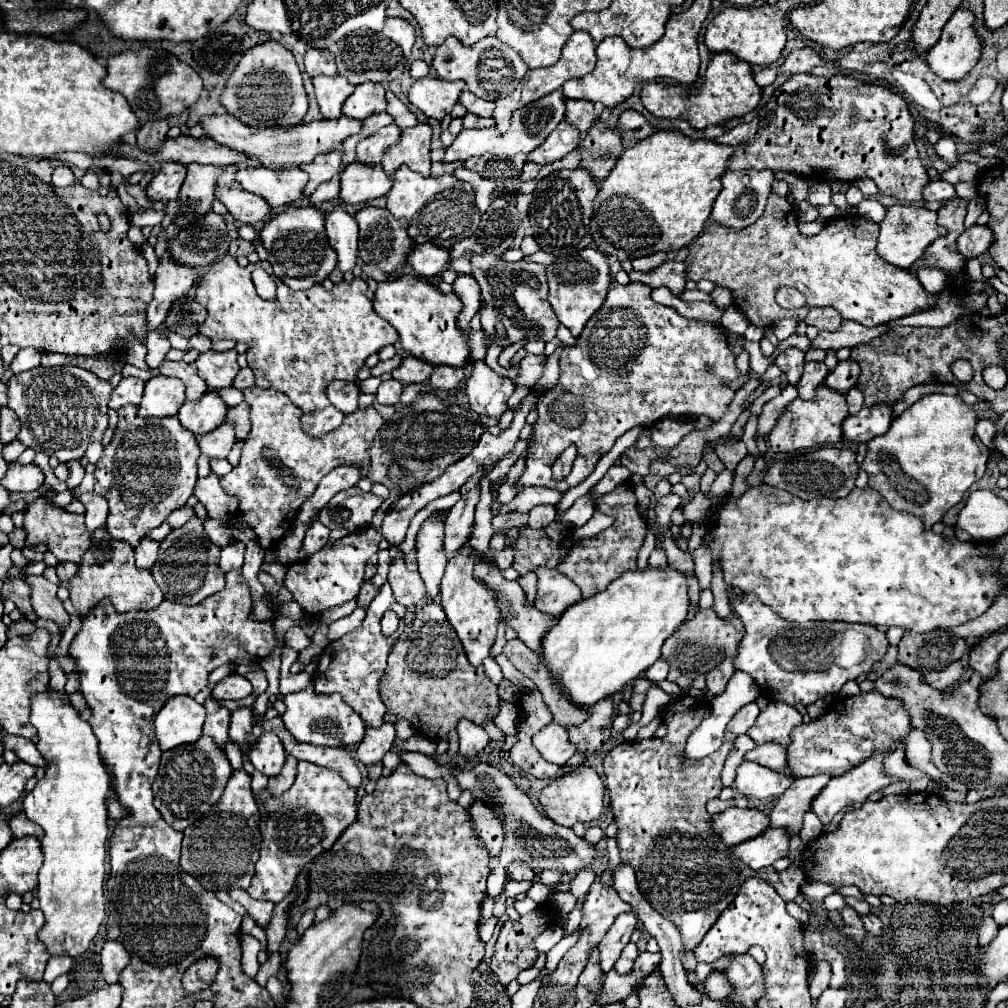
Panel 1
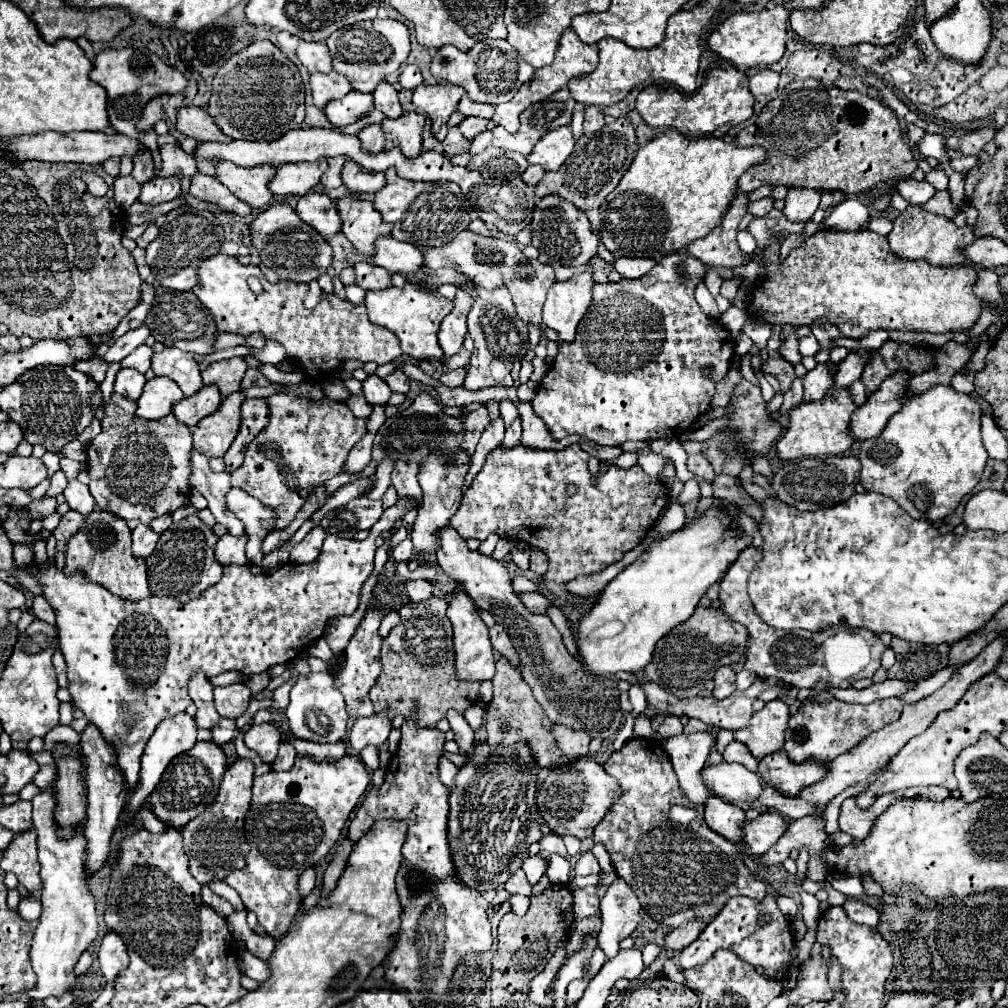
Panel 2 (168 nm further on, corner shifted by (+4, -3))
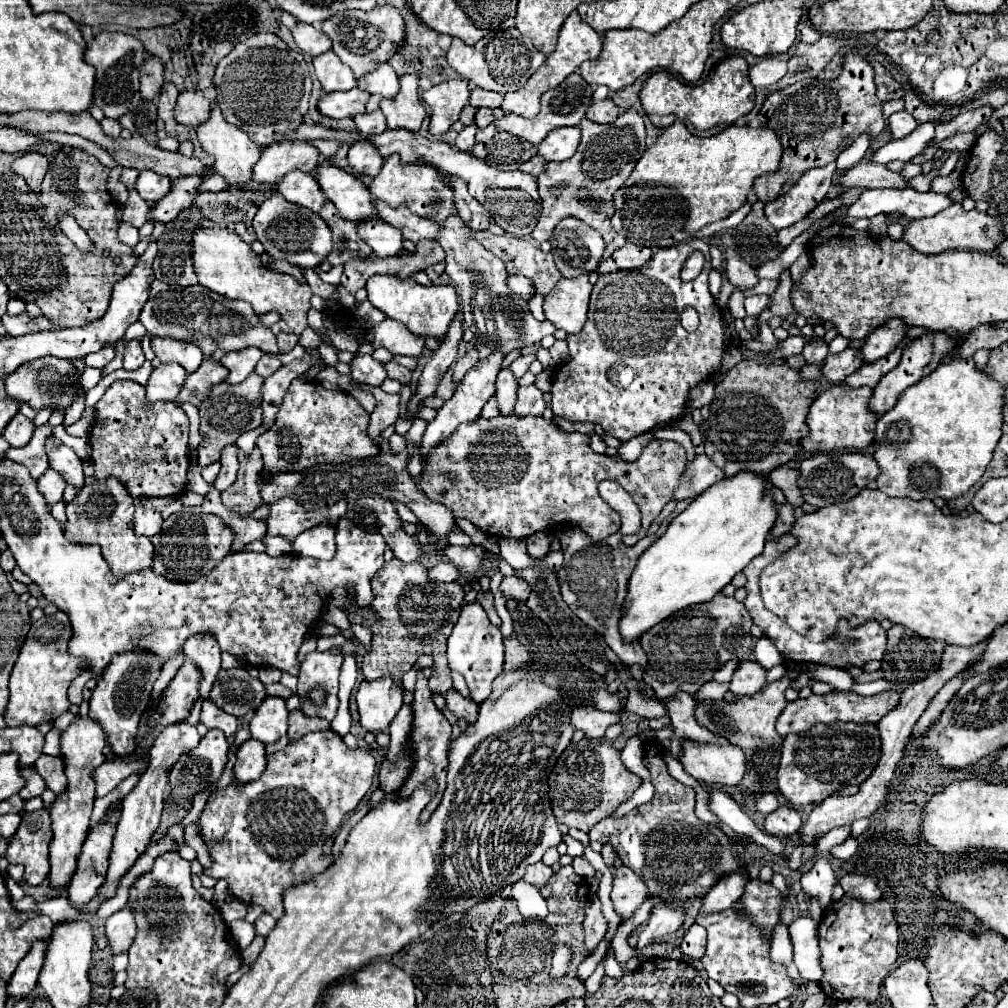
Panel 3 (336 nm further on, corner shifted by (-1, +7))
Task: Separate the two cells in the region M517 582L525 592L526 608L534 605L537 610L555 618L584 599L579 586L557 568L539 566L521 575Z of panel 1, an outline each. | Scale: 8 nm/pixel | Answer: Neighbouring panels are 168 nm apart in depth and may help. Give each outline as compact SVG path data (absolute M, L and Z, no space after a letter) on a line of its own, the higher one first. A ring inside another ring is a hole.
M539 566L534 571L538 578L534 604L537 610L557 618L569 606L584 599L579 586L557 568Z
M531 571L525 575L521 575L517 579L517 582L525 592L526 608L530 608L535 604L535 598L537 597L537 575L535 571Z

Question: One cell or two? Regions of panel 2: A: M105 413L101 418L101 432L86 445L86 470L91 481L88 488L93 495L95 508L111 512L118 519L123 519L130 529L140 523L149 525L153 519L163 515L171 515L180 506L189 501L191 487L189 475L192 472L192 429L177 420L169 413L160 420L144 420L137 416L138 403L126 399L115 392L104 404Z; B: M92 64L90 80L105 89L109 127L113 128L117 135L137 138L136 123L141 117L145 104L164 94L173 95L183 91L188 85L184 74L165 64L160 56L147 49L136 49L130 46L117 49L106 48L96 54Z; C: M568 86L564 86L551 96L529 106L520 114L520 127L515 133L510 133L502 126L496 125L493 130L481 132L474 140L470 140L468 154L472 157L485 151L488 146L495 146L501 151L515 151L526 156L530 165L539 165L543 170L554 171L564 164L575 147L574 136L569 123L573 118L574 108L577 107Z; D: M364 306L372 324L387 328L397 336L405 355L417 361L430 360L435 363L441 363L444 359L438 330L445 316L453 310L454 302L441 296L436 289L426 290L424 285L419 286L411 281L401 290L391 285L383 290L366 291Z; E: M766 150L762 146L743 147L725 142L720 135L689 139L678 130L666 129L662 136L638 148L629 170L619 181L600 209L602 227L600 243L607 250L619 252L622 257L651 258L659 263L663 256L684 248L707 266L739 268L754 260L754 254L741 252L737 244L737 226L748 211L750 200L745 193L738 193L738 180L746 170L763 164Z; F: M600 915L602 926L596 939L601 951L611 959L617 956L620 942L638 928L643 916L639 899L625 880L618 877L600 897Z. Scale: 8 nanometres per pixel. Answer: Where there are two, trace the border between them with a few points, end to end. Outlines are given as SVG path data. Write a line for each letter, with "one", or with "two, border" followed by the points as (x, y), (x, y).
A: one
B: one
C: two, border (568, 125), (562, 125), (549, 131), (532, 148), (527, 156)
D: one
E: two, border (737, 192), (730, 201), (721, 221), (705, 235), (691, 242), (687, 247)
F: one

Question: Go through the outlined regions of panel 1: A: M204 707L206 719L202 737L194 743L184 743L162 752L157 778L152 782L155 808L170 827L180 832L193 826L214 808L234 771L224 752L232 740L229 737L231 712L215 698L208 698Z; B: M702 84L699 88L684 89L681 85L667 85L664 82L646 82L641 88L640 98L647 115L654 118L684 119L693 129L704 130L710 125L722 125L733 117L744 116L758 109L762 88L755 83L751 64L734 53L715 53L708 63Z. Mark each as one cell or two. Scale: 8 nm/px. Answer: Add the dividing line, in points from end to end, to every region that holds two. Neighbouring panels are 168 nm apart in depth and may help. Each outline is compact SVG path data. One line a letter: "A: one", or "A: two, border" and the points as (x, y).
A: two, border (202, 735), (209, 735), (223, 752)
B: one

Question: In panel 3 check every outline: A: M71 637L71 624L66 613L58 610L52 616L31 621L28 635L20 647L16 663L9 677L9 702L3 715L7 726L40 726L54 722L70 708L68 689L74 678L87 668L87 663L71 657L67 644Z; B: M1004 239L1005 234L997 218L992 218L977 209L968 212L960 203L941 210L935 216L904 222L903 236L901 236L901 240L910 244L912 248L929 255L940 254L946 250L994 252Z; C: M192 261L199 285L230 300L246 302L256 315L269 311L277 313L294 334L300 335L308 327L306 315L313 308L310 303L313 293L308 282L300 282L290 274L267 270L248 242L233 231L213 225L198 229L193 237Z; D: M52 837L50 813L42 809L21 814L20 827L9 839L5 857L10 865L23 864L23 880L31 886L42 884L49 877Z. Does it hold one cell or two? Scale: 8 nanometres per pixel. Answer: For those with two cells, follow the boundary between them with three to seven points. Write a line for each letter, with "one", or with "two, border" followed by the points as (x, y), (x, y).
A: one
B: one
C: one
D: one

